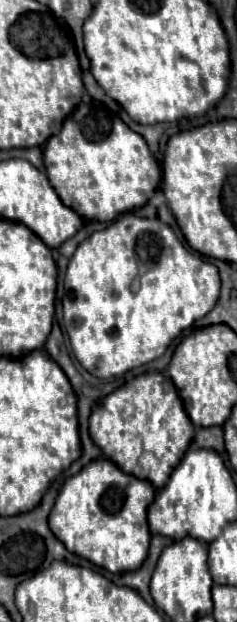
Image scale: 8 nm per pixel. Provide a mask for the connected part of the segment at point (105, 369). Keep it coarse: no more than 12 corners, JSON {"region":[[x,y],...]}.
{"region":[[157,217],[81,241],[63,315],[107,379],[219,297],[219,269]]}

